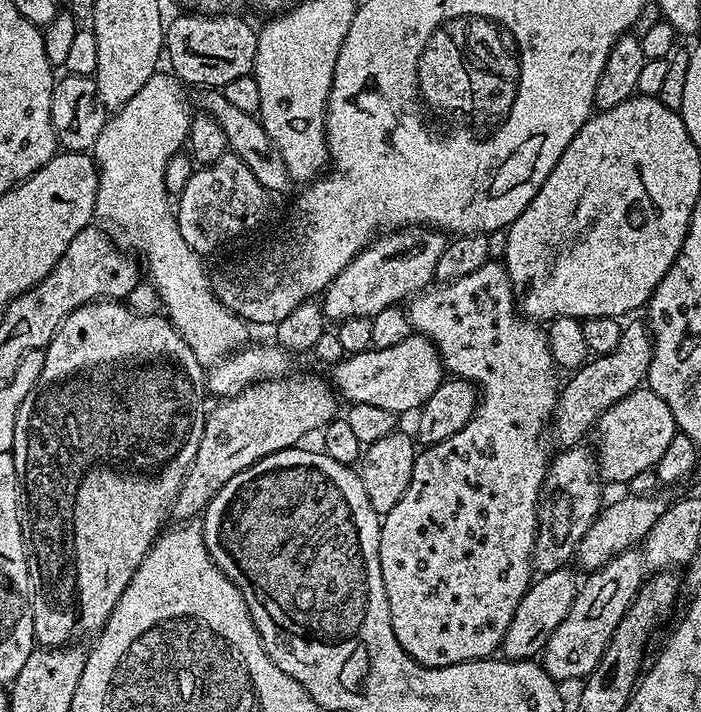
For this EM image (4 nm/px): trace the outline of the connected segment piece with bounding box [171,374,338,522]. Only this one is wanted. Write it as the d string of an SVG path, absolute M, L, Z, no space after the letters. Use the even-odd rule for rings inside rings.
M292 375L259 380L236 396L221 399L217 403L220 405L207 413L198 454L172 506L171 515L175 519L177 516L177 521L188 522L199 517L214 494L218 494L234 474L278 450L297 447L303 436L310 435L315 428L316 431L323 429L325 424L337 419L338 396L325 377L323 380L320 376Z

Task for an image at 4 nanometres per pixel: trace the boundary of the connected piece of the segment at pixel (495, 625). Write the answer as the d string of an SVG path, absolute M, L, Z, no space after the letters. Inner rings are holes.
M489 262L482 266L478 266L478 270L474 270L474 274L466 274L466 278L449 280L441 283L439 286L429 287L427 290L419 293L419 295L411 301L411 304L412 308L409 307L407 309L407 314L408 321L412 323L413 329L415 329L419 335L427 336L428 339L432 341L432 345L438 350L440 361L444 363L445 369L447 369L453 377L466 380L469 384L475 384L478 389L476 414L470 418L470 422L466 422L466 426L461 432L458 434L450 434L450 438L446 438L442 442L425 447L423 451L417 455L416 461L414 462L414 474L410 474L410 486L406 486L406 494L402 494L402 498L398 501L398 506L394 506L394 510L383 513L380 526L380 565L382 566L382 582L386 586L386 602L390 606L390 622L394 626L394 638L398 638L398 642L404 647L404 651L410 653L419 664L425 664L428 668L441 668L447 664L460 664L463 660L483 660L491 657L493 653L495 653L492 651L494 651L495 648L497 651L497 649L503 645L504 635L510 626L510 618L514 618L514 610L518 610L518 602L522 602L526 590L532 585L534 579L532 551L534 550L534 542L536 541L536 523L538 522L538 510L540 508L540 491L542 490L542 482L548 473L548 462L550 459L550 452L547 452L547 450L540 445L540 439L542 439L543 436L545 439L546 429L549 427L552 414L556 410L556 397L558 395L558 380L556 384L556 375L558 375L558 369L550 354L547 331L545 331L537 321L522 318L521 313L518 311L516 299L512 293L512 283L508 277L508 269L504 267L503 263Z

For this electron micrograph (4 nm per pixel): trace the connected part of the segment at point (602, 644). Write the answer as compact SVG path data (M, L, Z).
M636 550L623 552L603 564L597 572L587 573L586 579L588 581L585 584L583 581L577 587L570 614L566 614L562 622L558 622L558 630L550 634L550 642L546 642L542 653L545 670L557 682L583 681L592 673L594 666L598 666L602 654L608 649L610 638L618 630L618 622L622 622L626 610L645 582L644 557Z

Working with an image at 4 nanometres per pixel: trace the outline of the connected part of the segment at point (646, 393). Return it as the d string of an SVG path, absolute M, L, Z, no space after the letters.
M641 386L626 394L622 402L614 402L614 406L600 416L598 467L601 481L608 483L609 480L612 484L624 486L642 470L655 468L658 458L662 458L666 446L670 446L670 438L674 438L677 431L670 406L666 406L666 402L662 402L651 388Z

